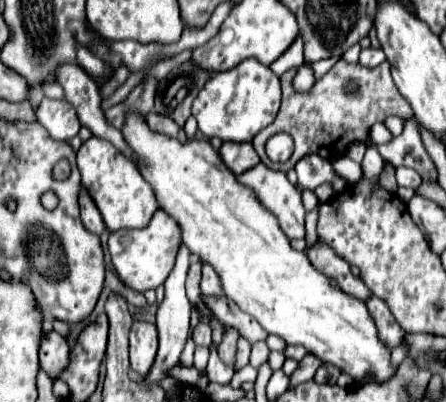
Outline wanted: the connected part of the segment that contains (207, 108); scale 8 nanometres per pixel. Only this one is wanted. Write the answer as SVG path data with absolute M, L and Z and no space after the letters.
M246 59L230 71L216 73L198 93L192 115L204 137L220 137L222 141L252 141L252 137L268 127L280 109L280 79L270 67L258 59Z

